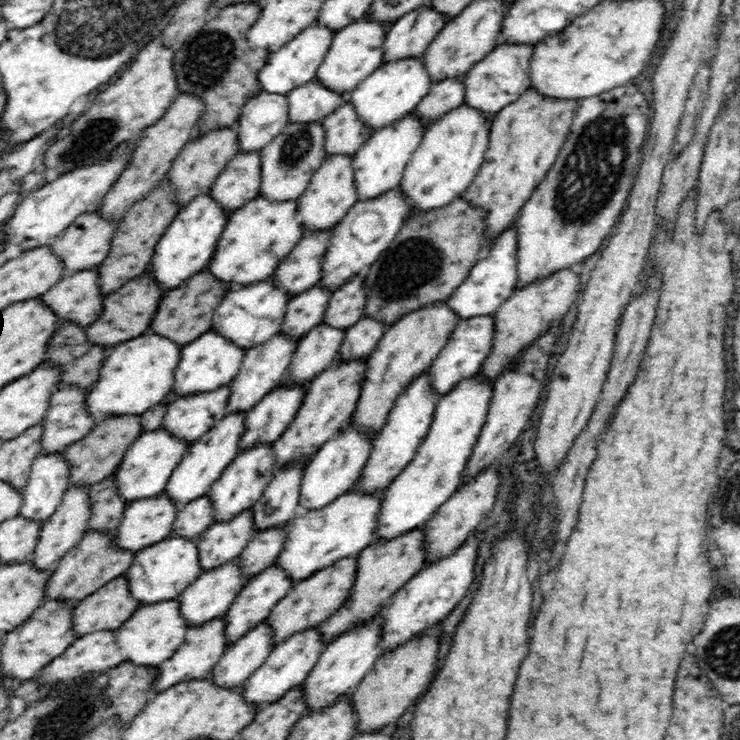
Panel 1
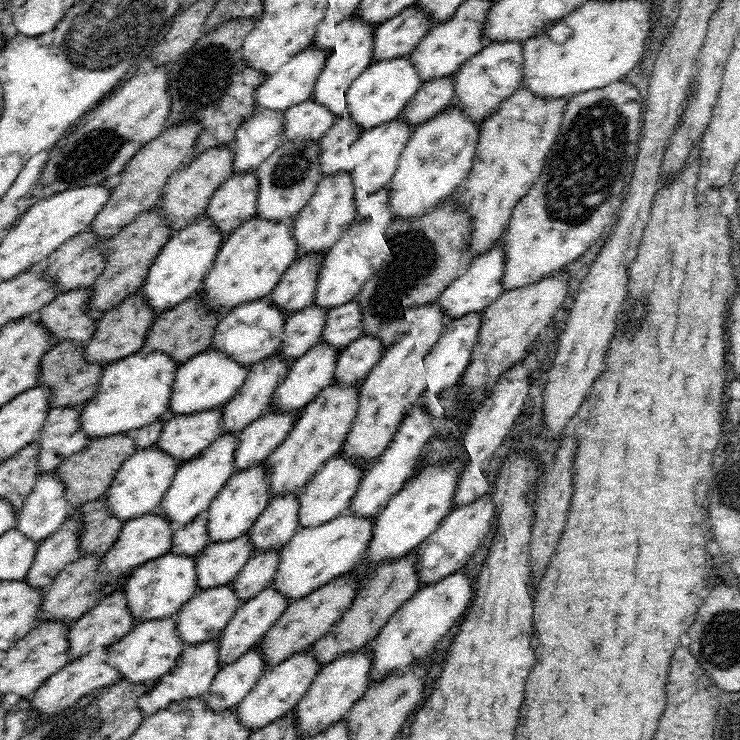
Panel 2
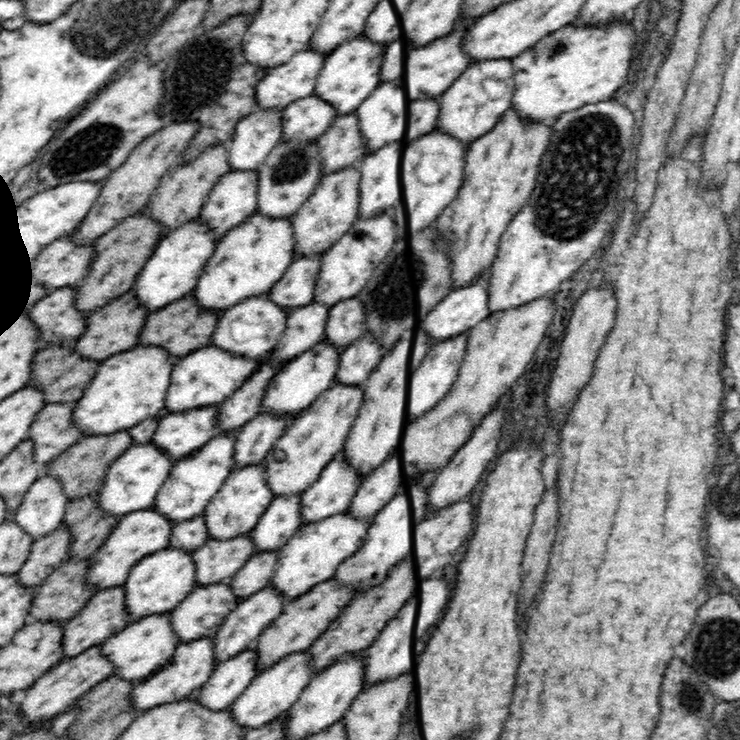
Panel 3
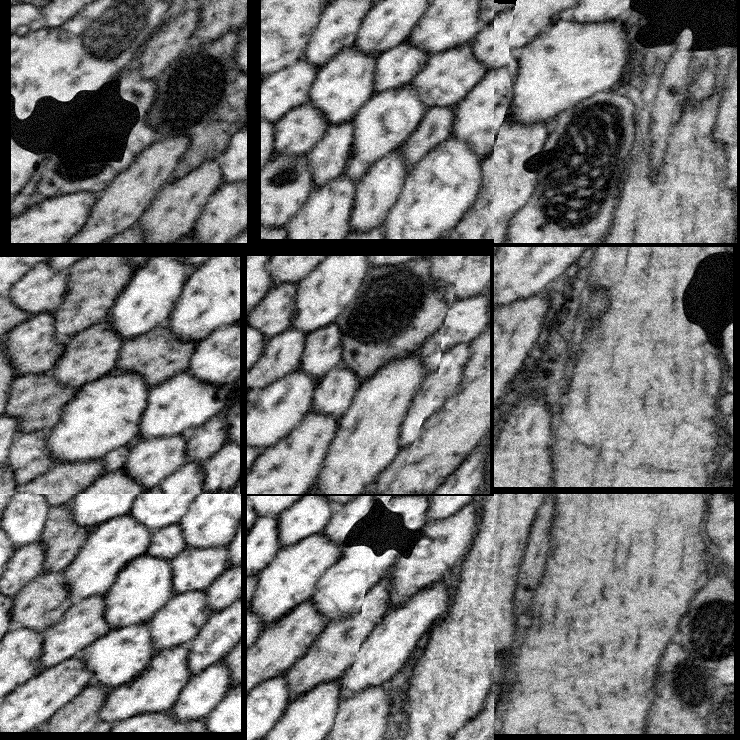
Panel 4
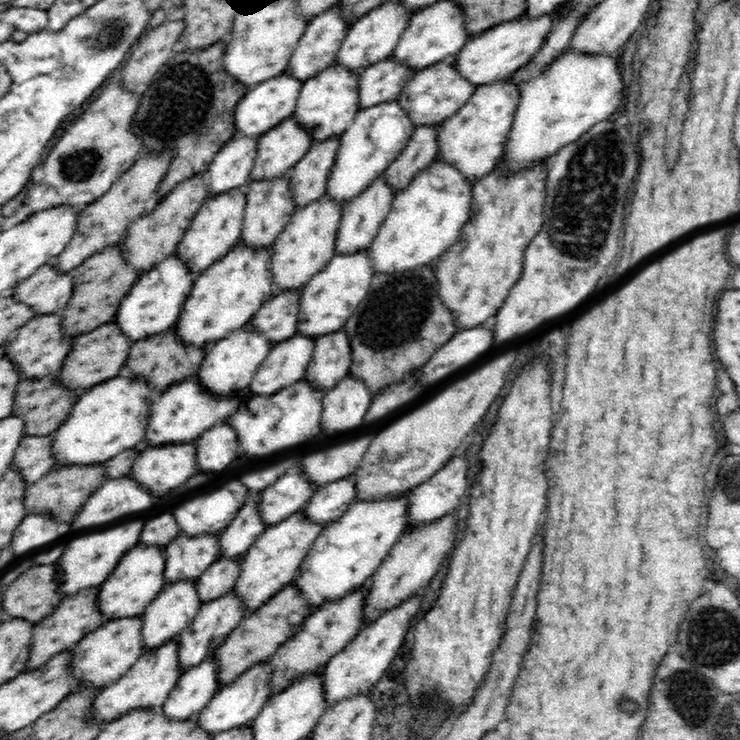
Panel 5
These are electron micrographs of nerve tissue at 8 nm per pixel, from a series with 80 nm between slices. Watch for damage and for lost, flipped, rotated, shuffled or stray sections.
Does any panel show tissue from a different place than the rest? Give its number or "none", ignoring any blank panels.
none

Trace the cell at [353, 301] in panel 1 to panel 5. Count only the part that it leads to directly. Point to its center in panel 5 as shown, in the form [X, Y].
[332, 359]

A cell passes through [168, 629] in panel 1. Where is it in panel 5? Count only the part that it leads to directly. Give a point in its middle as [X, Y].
[106, 655]

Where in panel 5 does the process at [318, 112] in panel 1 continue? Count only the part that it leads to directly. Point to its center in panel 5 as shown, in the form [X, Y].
[278, 150]

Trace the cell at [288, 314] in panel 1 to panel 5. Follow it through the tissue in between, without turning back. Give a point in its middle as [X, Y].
[286, 364]

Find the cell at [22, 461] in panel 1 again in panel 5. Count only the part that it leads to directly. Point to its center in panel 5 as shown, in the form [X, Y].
[4, 508]

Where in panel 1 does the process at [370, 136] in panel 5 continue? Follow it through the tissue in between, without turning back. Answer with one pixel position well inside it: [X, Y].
[395, 89]

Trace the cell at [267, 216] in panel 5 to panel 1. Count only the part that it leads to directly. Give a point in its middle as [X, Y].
[288, 163]

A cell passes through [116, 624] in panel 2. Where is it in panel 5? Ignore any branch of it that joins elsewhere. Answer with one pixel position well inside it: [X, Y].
[78, 616]

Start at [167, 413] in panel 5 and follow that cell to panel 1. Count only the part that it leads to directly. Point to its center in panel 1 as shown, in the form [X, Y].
[205, 365]

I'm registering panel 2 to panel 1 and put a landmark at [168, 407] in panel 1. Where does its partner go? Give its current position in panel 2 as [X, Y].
[171, 417]

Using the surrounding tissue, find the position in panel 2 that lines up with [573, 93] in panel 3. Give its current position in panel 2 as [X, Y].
[579, 82]

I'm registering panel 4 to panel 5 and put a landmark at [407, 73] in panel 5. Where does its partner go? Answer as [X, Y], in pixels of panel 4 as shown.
[416, 66]

